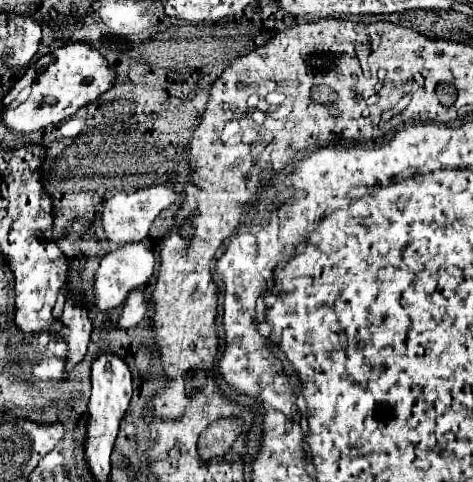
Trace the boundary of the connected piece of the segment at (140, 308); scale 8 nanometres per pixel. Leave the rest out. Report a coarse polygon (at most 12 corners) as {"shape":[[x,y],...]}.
{"shape":[[142,290],[130,292],[116,328],[132,328],[146,316]]}

